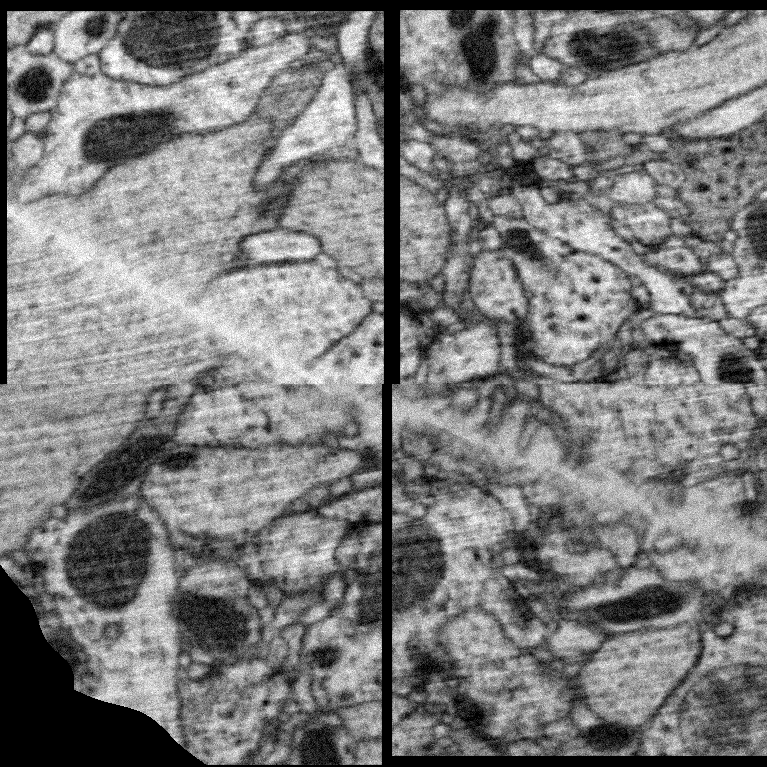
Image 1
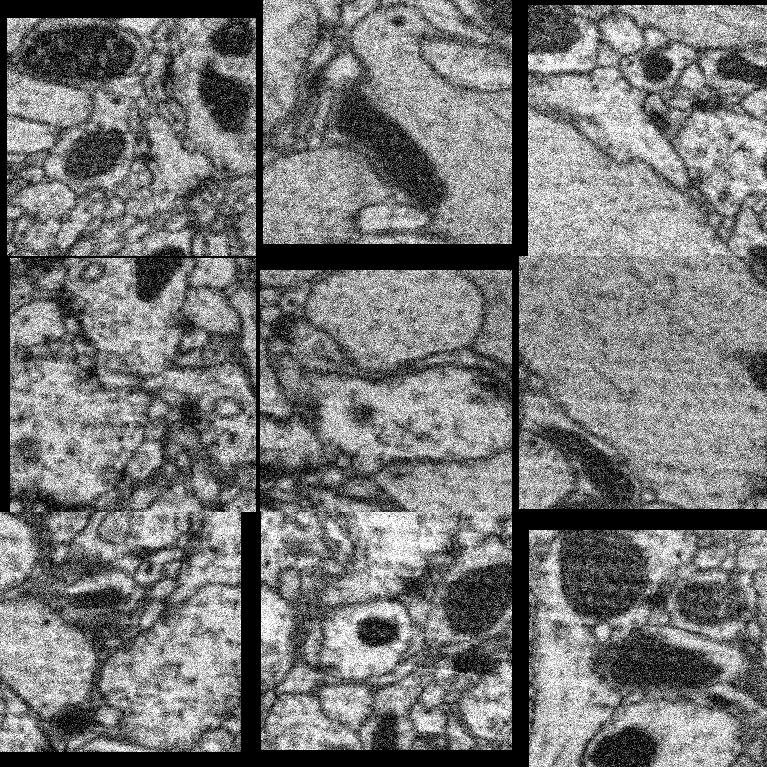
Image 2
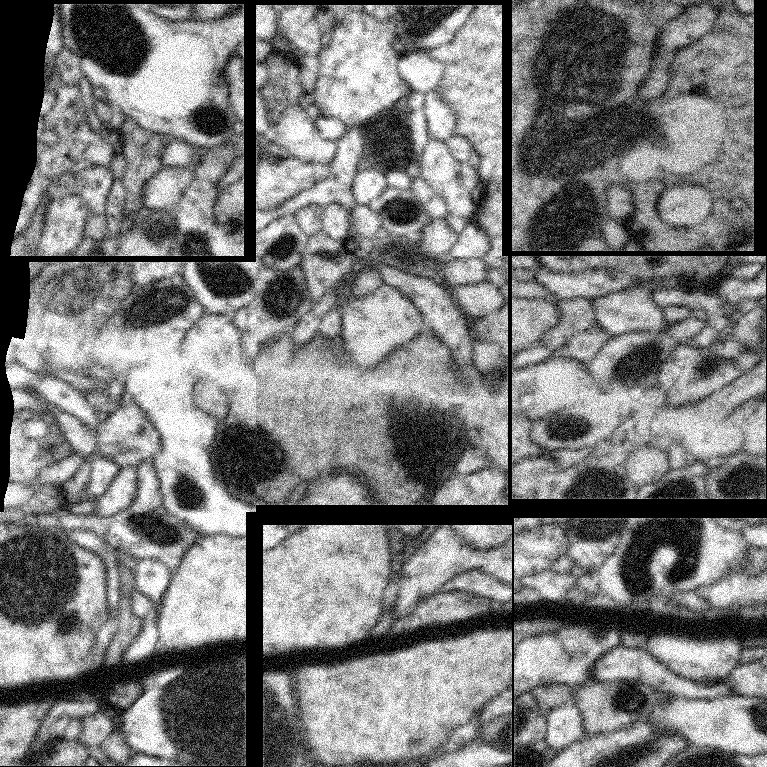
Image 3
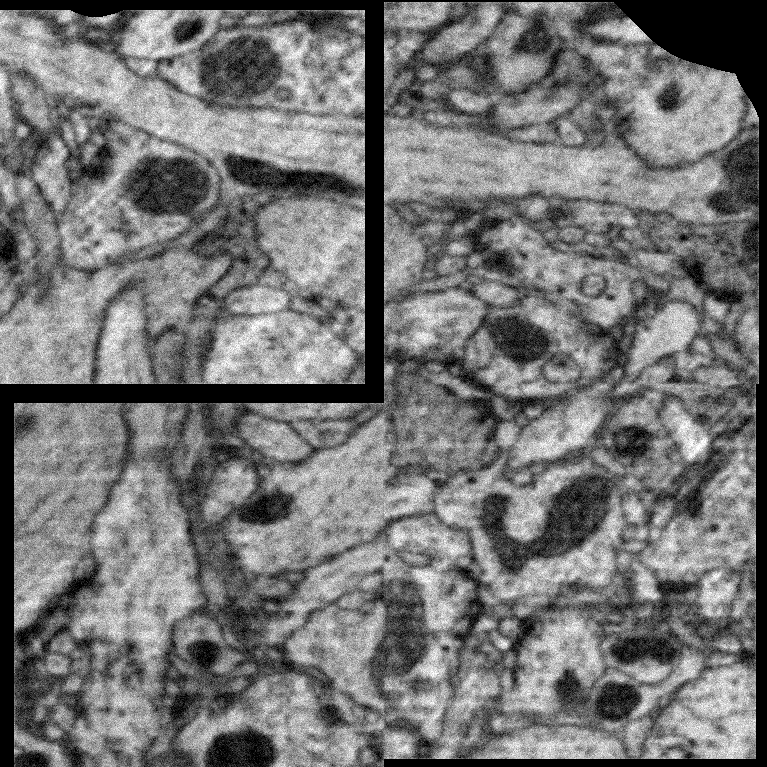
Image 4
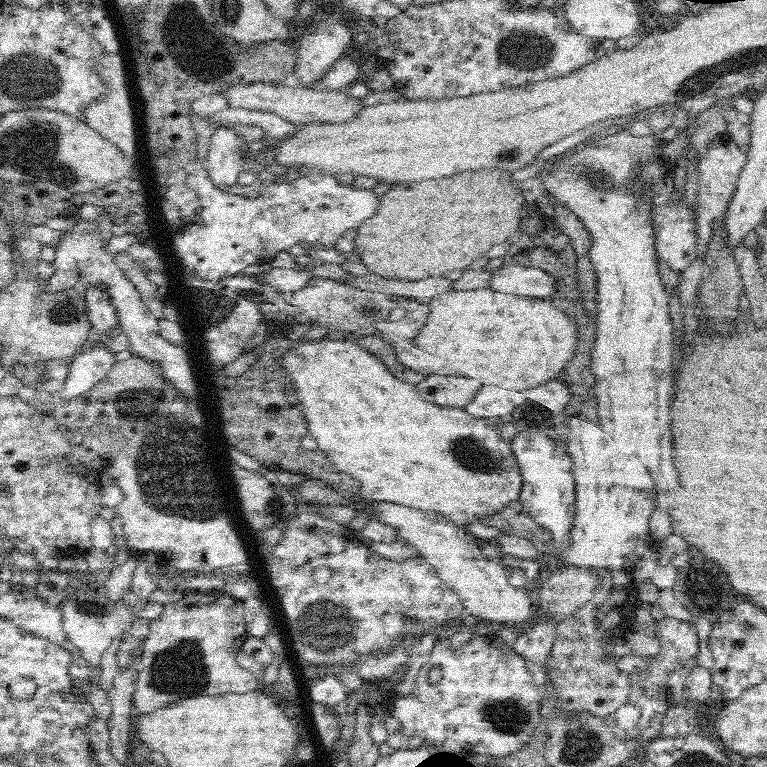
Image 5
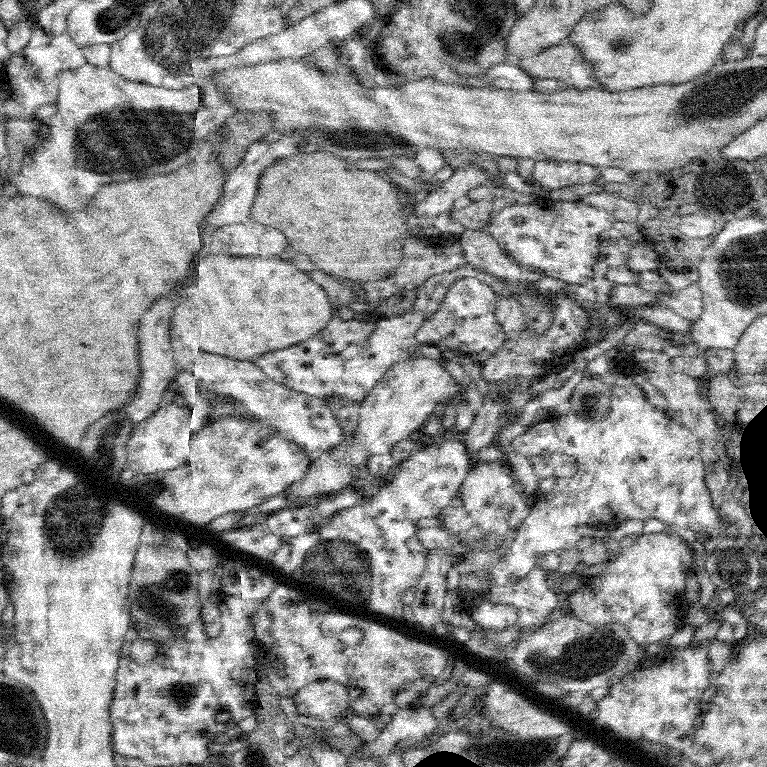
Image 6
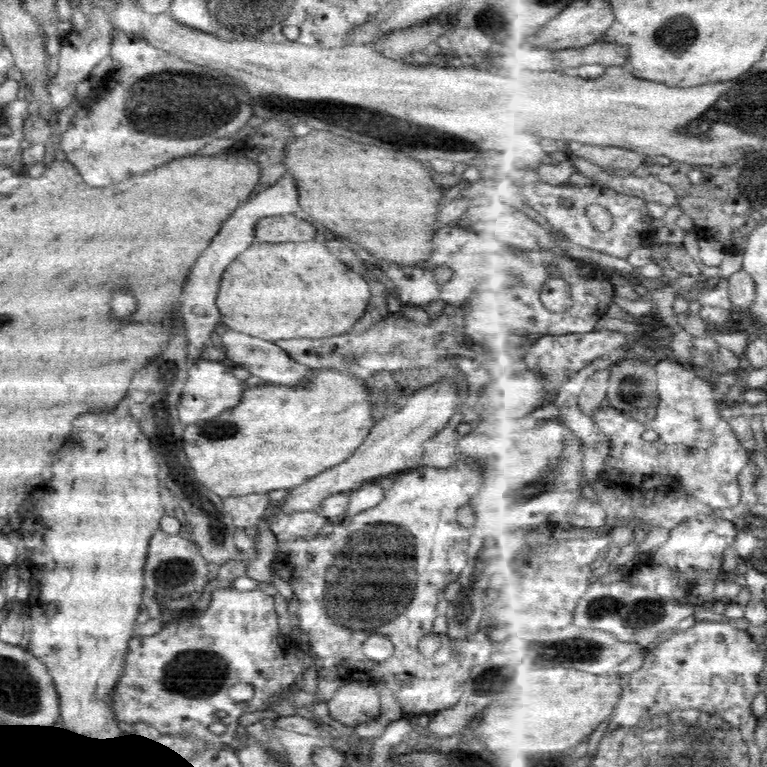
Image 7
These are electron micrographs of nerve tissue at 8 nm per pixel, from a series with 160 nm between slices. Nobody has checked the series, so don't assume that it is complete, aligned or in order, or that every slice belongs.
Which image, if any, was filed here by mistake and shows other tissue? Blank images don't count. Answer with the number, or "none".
3

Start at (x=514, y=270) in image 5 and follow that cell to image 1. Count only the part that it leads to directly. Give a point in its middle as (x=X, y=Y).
(x=278, y=245)

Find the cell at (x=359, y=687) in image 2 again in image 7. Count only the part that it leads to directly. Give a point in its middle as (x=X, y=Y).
(x=350, y=706)

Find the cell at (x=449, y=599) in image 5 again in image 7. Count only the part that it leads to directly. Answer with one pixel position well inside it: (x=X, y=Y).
(x=366, y=577)

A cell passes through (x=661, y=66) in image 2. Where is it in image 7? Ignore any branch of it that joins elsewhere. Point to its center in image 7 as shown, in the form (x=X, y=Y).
(x=80, y=51)

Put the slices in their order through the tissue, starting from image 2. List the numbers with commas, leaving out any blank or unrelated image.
2, 1, 6, 7, 4, 5

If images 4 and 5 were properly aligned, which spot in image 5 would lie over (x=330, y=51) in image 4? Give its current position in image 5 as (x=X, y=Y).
(x=438, y=28)

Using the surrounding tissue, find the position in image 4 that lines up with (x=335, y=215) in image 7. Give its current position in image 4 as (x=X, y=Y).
(x=324, y=282)

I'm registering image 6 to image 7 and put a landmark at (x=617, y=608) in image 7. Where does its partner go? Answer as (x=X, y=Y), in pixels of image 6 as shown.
(x=573, y=639)

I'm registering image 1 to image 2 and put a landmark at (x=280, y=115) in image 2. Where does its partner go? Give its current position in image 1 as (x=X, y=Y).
(x=413, y=139)

